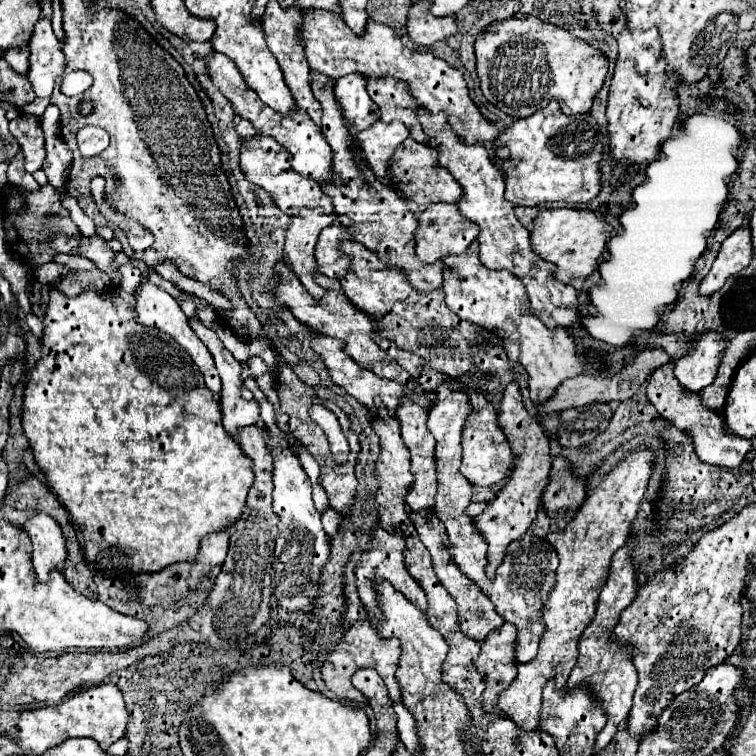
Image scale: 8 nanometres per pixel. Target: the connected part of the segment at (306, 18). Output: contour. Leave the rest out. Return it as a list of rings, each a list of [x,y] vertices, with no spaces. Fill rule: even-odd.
[[[303,10],[303,48],[309,66],[335,80],[353,72],[405,80],[405,84],[409,86],[409,94],[413,94],[415,100],[429,112],[445,112],[449,116],[451,128],[455,128],[455,132],[467,144],[481,142],[487,146],[489,142],[491,150],[497,156],[507,158],[509,152],[503,146],[495,146],[499,130],[495,128],[495,124],[489,124],[481,118],[477,106],[469,98],[463,74],[451,68],[447,62],[435,58],[431,52],[409,50],[389,26],[367,20],[367,30],[363,34],[353,34],[341,18],[335,18],[335,14],[327,14],[327,10]]]

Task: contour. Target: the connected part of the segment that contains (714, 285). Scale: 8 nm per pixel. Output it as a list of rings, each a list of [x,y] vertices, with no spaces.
[[[741,226],[735,230],[723,244],[721,250],[709,270],[709,274],[701,282],[701,294],[711,296],[715,290],[723,286],[723,282],[743,270],[753,258],[753,244],[751,244],[751,228]]]

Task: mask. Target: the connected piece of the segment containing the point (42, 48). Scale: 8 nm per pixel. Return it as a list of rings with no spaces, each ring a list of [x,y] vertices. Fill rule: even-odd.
[[[43,16],[35,24],[35,32],[31,38],[31,68],[29,82],[37,96],[51,96],[55,78],[65,70],[65,56],[61,52],[61,44],[51,28],[51,18]]]

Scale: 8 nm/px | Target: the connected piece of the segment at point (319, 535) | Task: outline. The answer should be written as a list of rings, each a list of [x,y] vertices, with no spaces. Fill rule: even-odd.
[[[271,436],[267,446],[273,456],[273,510],[281,518],[275,560],[271,568],[271,588],[279,606],[287,610],[309,610],[313,598],[319,596],[319,576],[329,560],[329,538],[321,526],[321,514],[313,504],[313,484],[301,468],[293,448],[281,436]]]

